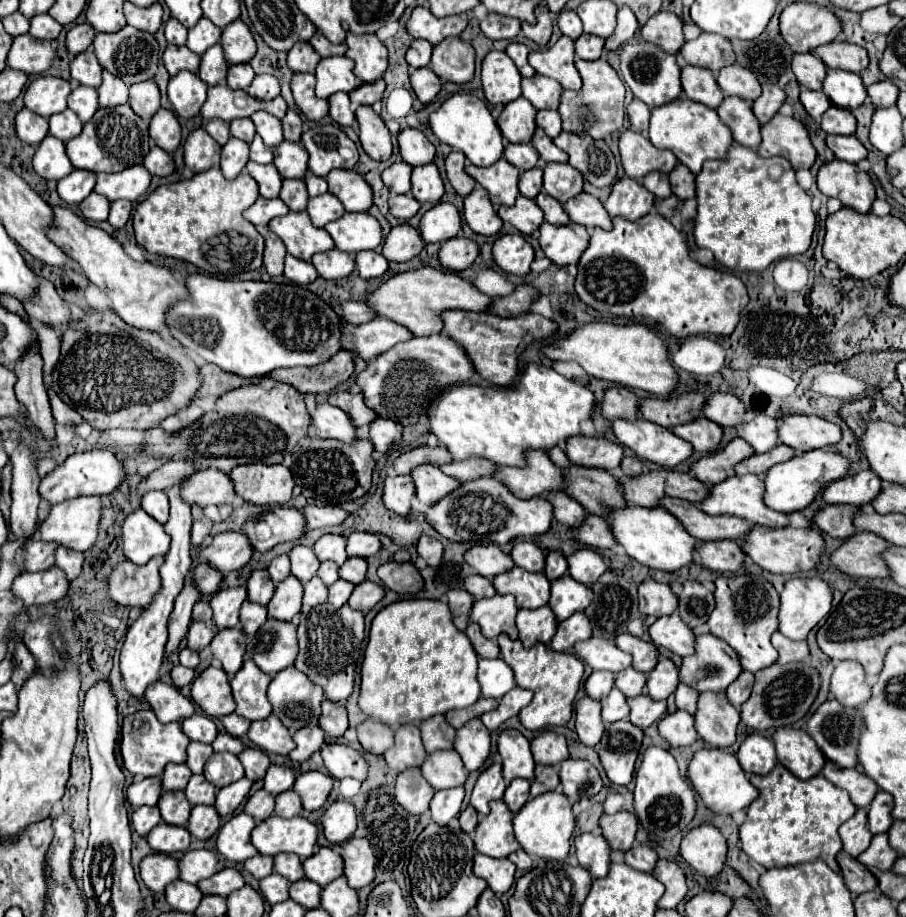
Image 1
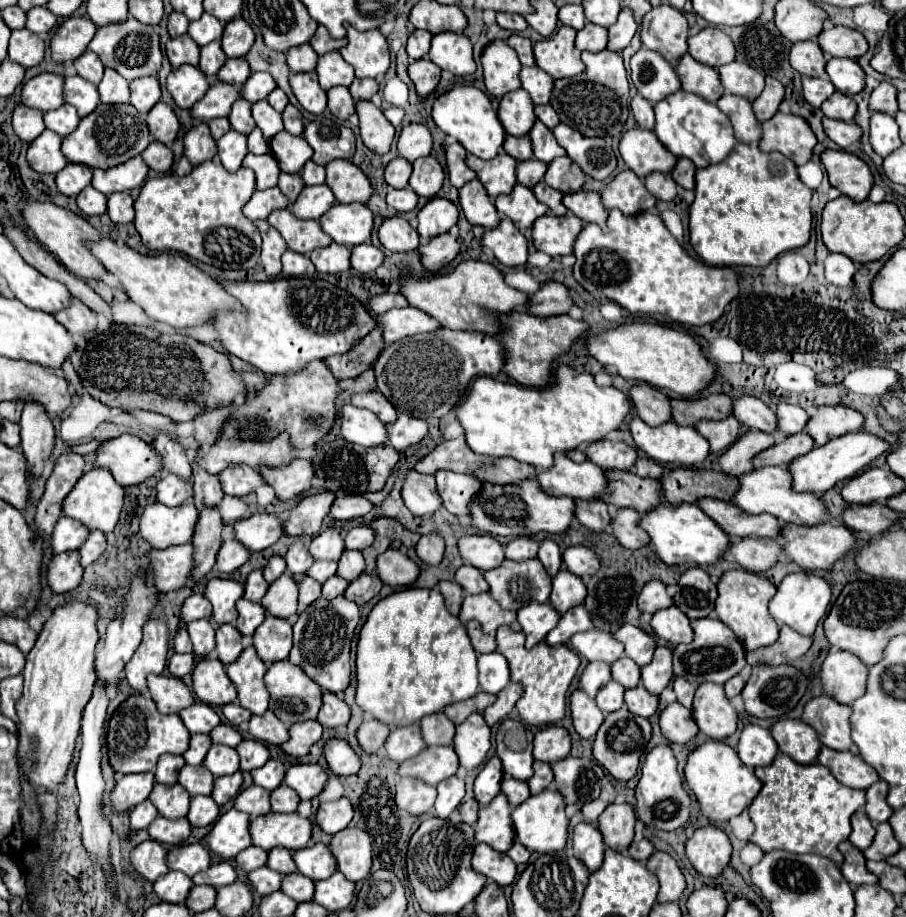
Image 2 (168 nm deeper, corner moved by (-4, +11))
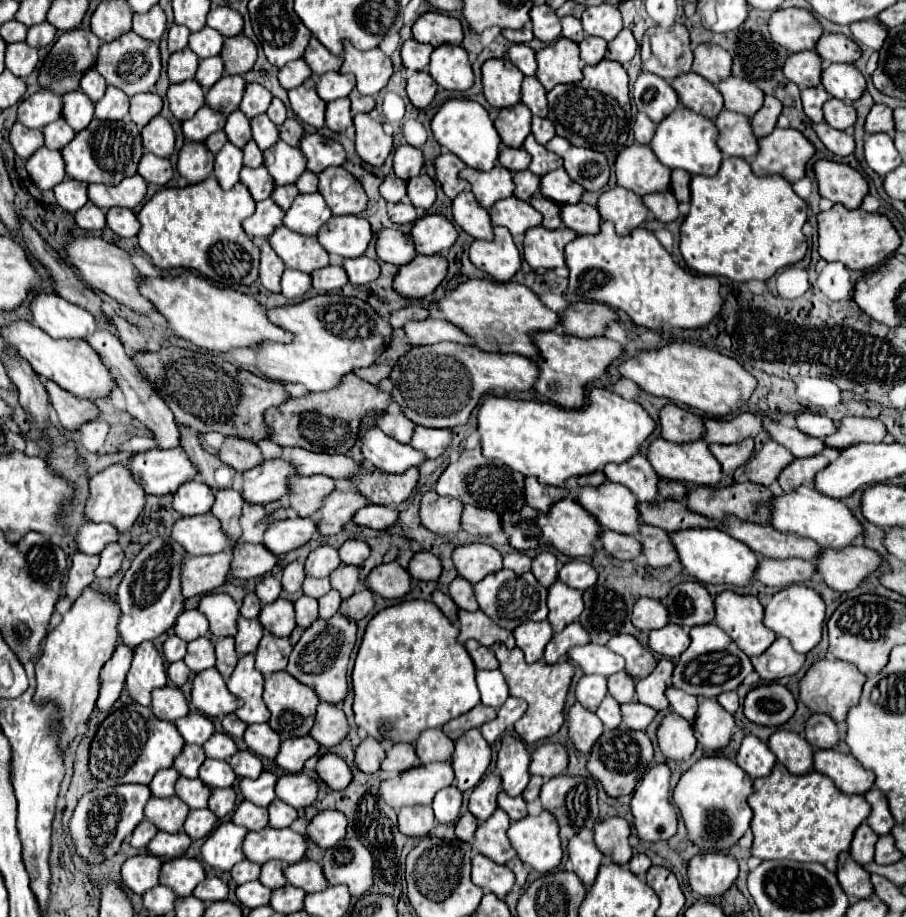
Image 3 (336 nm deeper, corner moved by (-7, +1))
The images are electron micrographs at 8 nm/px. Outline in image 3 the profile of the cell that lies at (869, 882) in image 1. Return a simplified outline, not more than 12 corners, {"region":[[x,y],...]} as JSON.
{"region":[[850,853],[838,857],[838,881],[850,899],[874,893],[870,873]]}

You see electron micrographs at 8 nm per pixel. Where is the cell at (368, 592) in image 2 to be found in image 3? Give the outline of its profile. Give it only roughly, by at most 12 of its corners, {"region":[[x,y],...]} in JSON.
{"region":[[368,589],[344,599],[340,613],[352,621],[360,621],[374,607]]}

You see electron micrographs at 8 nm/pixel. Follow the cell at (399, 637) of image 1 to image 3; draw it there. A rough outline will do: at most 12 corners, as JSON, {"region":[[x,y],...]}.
{"region":[[432,601],[366,627],[356,725],[388,749],[476,707],[476,669]]}

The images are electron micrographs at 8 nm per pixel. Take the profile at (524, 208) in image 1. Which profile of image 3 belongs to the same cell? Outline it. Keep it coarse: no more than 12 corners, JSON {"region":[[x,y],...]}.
{"region":[[516,197],[496,201],[492,225],[522,235],[542,223],[528,201]]}

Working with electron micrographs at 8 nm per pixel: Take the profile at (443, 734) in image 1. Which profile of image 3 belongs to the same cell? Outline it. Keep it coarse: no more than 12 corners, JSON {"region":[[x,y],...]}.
{"region":[[426,729],[416,741],[420,763],[450,761],[454,741],[442,729]]}

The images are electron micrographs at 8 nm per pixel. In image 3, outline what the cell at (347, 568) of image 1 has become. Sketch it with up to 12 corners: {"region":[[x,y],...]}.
{"region":[[336,567],[330,573],[332,589],[342,599],[356,591],[358,567]]}

